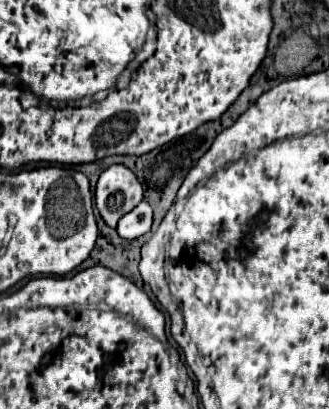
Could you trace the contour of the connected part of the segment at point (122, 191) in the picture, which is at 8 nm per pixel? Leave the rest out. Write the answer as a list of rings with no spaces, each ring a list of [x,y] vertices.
[[[113,164],[99,176],[95,206],[105,224],[115,228],[119,218],[143,200],[143,188],[137,176],[123,164]]]

